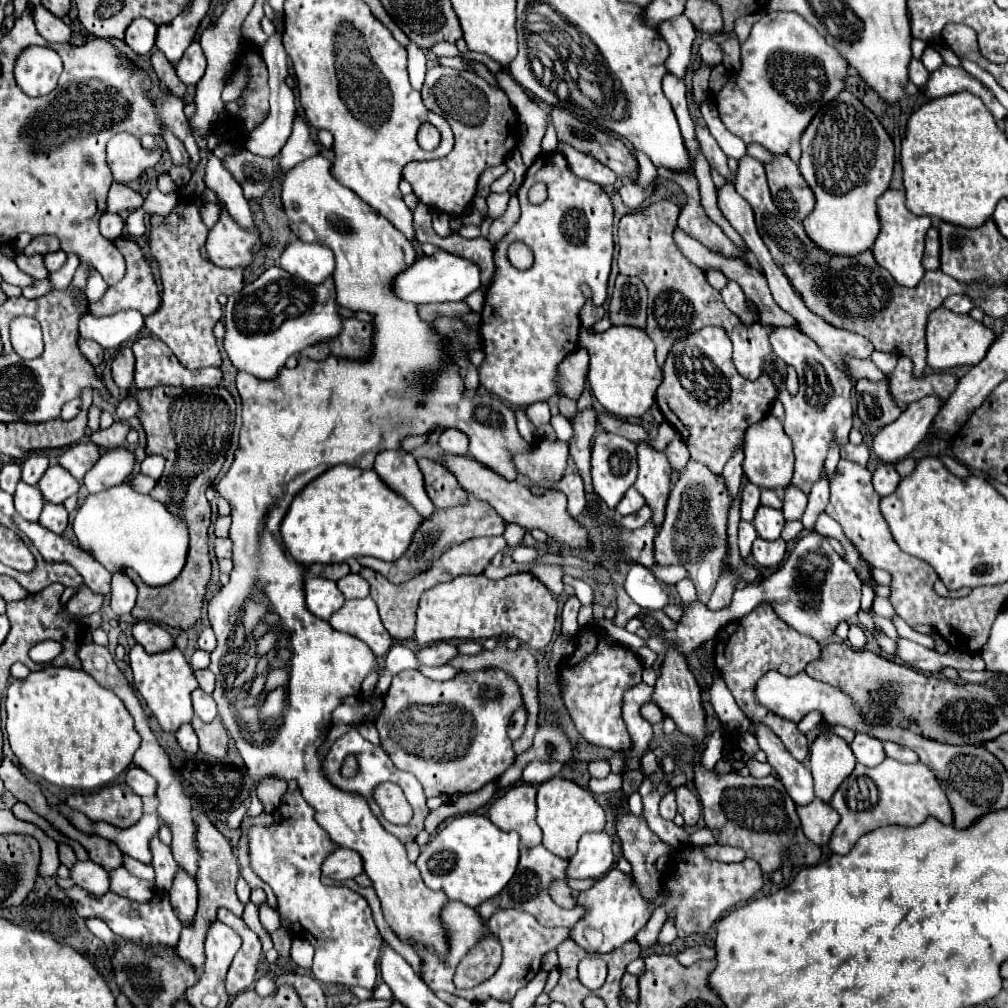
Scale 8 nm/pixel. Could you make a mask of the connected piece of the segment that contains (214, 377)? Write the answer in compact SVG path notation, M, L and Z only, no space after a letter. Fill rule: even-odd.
M141 337L133 343L133 353L135 353L135 383L133 387L137 389L151 389L157 385L185 385L185 387L217 387L223 381L223 371L221 367L207 367L207 369L197 369L189 371L185 369L177 357L169 351L169 347L157 339L157 337Z

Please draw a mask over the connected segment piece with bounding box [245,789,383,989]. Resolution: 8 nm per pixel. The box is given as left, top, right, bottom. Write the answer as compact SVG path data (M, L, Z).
M299 789L293 793L285 793L281 799L281 807L275 813L285 813L279 825L263 827L263 825L253 825L245 829L245 837L249 841L249 865L253 873L257 873L265 883L269 883L277 895L279 901L279 915L285 917L297 931L297 937L307 939L315 947L315 961L313 961L313 977L322 983L337 984L342 983L351 987L359 985L365 989L375 987L375 977L377 977L377 959L381 951L381 935L373 923L371 909L367 901L353 893L351 889L345 887L327 887L319 881L319 863L323 863L325 855L335 851L337 847L329 841L325 831L313 821L315 811L305 803L305 799L299 795Z

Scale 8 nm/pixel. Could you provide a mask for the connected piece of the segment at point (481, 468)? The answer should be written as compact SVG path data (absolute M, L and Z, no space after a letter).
M443 453L441 463L459 479L461 487L469 495L489 503L507 523L517 523L517 525L521 525L525 529L535 529L537 527L537 529L545 531L547 535L551 535L553 539L557 539L559 543L569 545L571 549L587 549L589 547L587 545L587 531L581 525L577 525L575 519L571 519L567 515L567 497L561 491L549 489L543 497L537 497L537 495L531 493L529 487L519 485L515 481L503 479L501 475L497 475L495 471L491 471L489 467L485 467L483 463L475 461L469 455Z

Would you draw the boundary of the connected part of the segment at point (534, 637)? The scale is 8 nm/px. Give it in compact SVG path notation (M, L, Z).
M517 573L499 581L485 575L461 575L423 593L417 611L415 641L419 645L449 639L483 641L507 633L533 649L545 649L553 637L555 617L557 601L533 573Z

